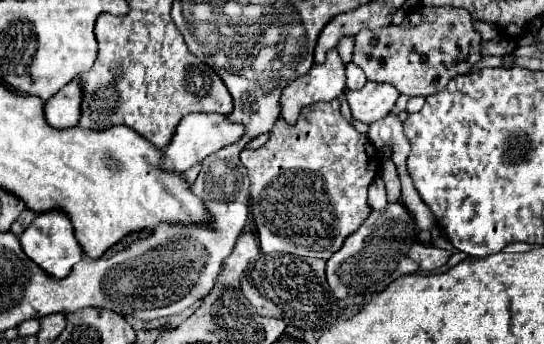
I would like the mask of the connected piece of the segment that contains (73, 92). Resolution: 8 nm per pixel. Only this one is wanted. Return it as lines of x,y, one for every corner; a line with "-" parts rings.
78,79
64,85
52,99
46,101
46,119
52,127
66,129
76,127
80,121
80,105
82,105
82,83

